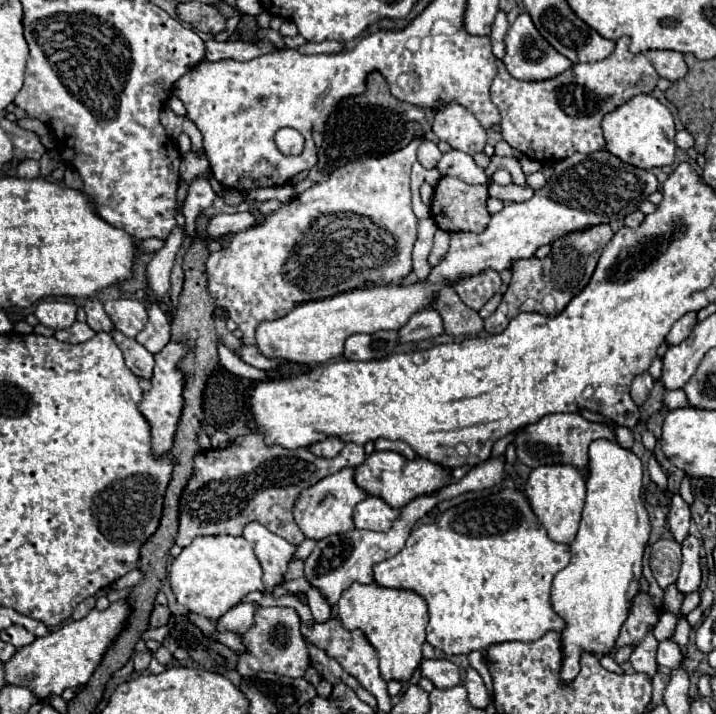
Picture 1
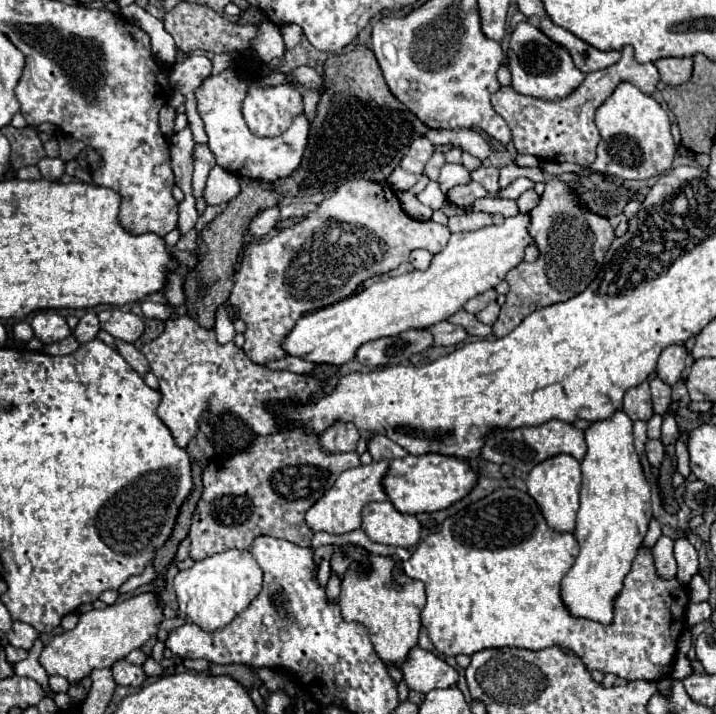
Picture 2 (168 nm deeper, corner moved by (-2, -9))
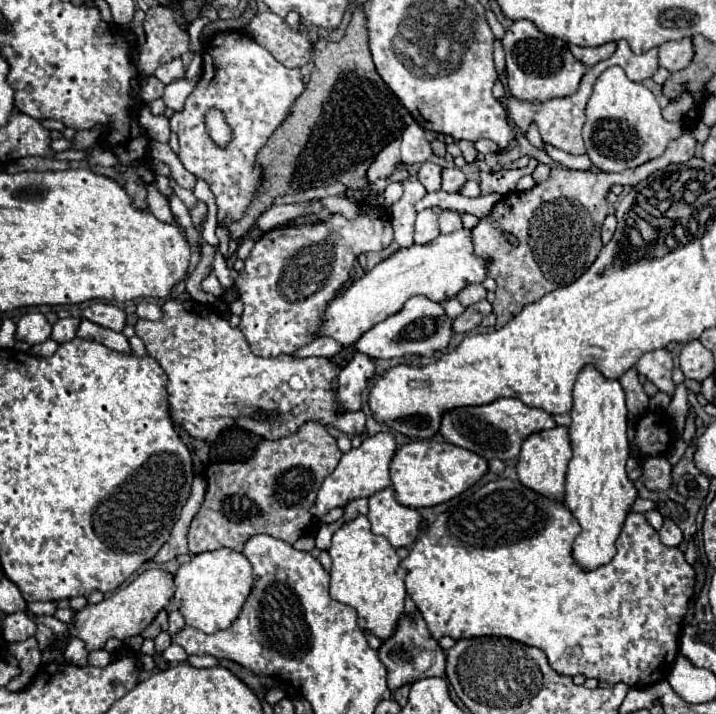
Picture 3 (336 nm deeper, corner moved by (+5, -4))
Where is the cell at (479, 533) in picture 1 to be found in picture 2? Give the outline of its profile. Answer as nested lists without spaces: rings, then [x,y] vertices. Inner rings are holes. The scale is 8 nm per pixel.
[[[497,489],[493,491],[491,495],[487,495],[485,499],[479,499],[477,503],[465,507],[463,511],[459,511],[457,515],[445,519],[443,527],[439,533],[431,533],[427,535],[425,539],[419,541],[419,545],[415,547],[415,551],[411,553],[411,557],[407,561],[397,561],[395,563],[395,569],[393,573],[405,573],[409,579],[415,579],[415,581],[423,581],[426,592],[426,605],[421,612],[421,623],[431,639],[431,643],[435,645],[435,649],[447,657],[457,657],[457,655],[473,655],[477,651],[483,651],[483,649],[497,649],[497,647],[519,647],[519,649],[545,649],[545,647],[551,647],[551,645],[559,645],[563,647],[565,651],[571,651],[575,655],[579,655],[583,659],[583,663],[587,665],[589,671],[603,671],[603,673],[615,673],[617,677],[623,677],[627,681],[635,681],[635,679],[647,679],[647,681],[657,681],[665,675],[671,673],[673,669],[673,657],[677,653],[677,639],[679,635],[683,633],[685,629],[685,609],[687,609],[687,603],[689,603],[689,589],[687,587],[679,587],[679,581],[677,579],[661,579],[655,575],[655,567],[653,567],[653,557],[651,557],[651,551],[647,549],[639,549],[639,555],[637,559],[633,561],[633,569],[631,573],[627,575],[627,579],[623,581],[623,591],[619,593],[619,599],[615,601],[615,621],[611,623],[611,627],[603,627],[601,623],[591,623],[591,621],[585,621],[585,619],[573,619],[569,615],[569,611],[565,609],[565,605],[561,603],[561,595],[559,595],[559,583],[561,579],[567,575],[567,571],[571,569],[575,557],[577,557],[577,551],[579,551],[579,545],[575,541],[575,535],[573,533],[555,533],[553,529],[547,527],[537,503],[523,491],[517,491],[517,489]]]

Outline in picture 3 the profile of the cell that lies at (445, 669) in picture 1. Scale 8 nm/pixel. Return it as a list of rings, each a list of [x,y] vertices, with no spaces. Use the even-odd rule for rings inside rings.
[[[418,608],[412,614],[400,616],[394,634],[380,644],[378,658],[388,670],[386,680],[388,680],[390,690],[396,690],[404,684],[414,684],[420,678],[444,676],[444,666],[446,666],[446,654],[444,654],[442,646],[438,644],[438,640],[430,634],[430,630],[428,630]]]

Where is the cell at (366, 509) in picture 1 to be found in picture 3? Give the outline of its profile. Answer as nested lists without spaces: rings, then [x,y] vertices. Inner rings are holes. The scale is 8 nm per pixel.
[[[392,488],[380,490],[378,494],[370,496],[368,520],[372,524],[372,532],[384,536],[394,548],[408,548],[418,536],[418,510],[398,504]]]

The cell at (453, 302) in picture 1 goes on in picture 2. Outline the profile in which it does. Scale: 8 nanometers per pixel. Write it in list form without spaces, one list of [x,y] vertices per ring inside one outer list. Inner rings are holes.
[[[463,309],[457,311],[455,315],[451,315],[447,321],[453,323],[453,325],[463,327],[469,335],[477,335],[477,337],[489,337],[489,335],[491,335],[491,327],[489,327],[489,325],[477,321],[475,315],[471,315],[471,313],[463,311]]]

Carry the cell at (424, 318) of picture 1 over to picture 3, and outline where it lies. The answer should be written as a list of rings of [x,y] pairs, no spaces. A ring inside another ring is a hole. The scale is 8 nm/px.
[[[480,300],[480,302],[468,306],[464,310],[464,314],[454,320],[454,332],[470,332],[470,330],[478,328],[482,318],[488,316],[490,312],[492,312],[492,306],[488,300]]]

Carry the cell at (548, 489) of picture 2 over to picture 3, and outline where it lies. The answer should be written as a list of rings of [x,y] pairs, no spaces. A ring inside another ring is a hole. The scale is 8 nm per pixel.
[[[554,426],[550,430],[540,430],[530,434],[522,442],[522,450],[518,456],[518,478],[524,482],[524,486],[540,492],[540,494],[552,494],[552,498],[564,498],[564,480],[566,480],[566,464],[568,458],[572,458],[572,448],[568,442],[568,428],[566,426]]]

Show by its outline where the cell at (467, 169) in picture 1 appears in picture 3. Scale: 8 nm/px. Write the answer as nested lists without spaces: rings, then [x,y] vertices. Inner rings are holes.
[[[424,162],[418,168],[418,180],[424,184],[424,188],[428,192],[436,192],[436,190],[440,190],[440,172],[442,172],[440,166],[436,166],[432,162]]]

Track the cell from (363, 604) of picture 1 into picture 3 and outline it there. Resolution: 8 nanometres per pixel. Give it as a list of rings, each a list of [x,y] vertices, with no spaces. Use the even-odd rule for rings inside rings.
[[[356,516],[344,522],[332,536],[330,546],[332,570],[330,570],[330,596],[338,602],[352,606],[358,614],[360,628],[370,630],[380,640],[390,638],[396,630],[396,622],[404,612],[404,574],[400,568],[400,558],[396,548],[382,536],[370,532],[370,522],[366,516]]]

